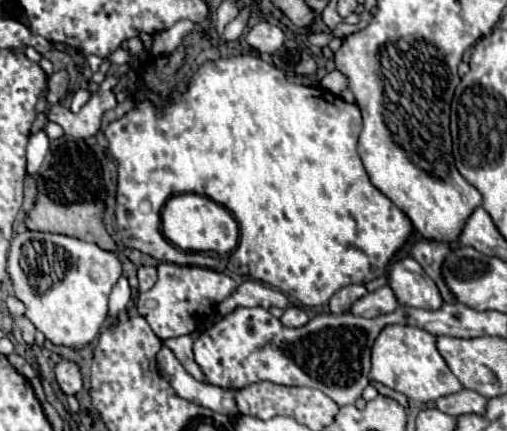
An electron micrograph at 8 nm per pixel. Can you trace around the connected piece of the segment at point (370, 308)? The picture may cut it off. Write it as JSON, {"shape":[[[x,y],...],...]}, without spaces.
{"shape":[[[383,286],[375,292],[365,294],[363,298],[359,298],[353,306],[351,312],[357,316],[365,316],[365,318],[375,318],[381,314],[389,314],[399,306],[399,300],[395,296],[395,292],[391,290],[391,286]]]}

